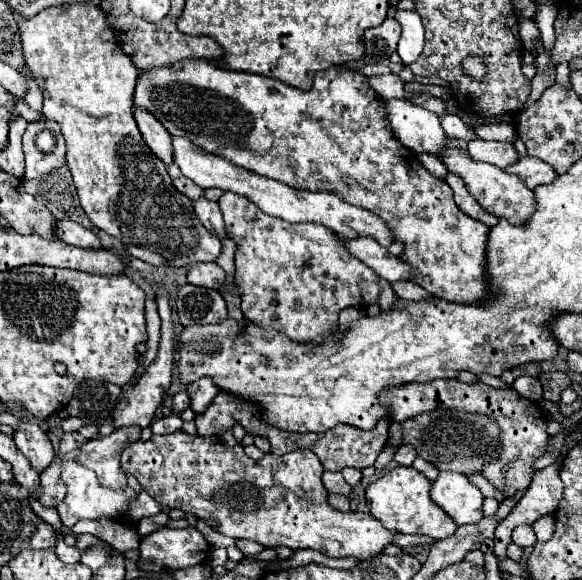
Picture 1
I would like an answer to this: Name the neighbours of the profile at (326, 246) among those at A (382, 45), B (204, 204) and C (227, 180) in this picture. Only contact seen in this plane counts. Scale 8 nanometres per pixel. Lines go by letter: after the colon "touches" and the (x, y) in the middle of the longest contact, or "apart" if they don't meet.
A: apart
B: touches (222, 218)
C: touches (281, 218)

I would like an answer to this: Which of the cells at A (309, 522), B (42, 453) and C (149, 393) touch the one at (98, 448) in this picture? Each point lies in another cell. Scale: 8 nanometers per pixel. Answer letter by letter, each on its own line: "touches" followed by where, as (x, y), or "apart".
A: touches (121, 454)
B: apart
C: touches (128, 425)

